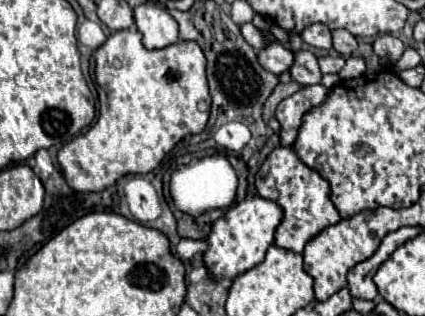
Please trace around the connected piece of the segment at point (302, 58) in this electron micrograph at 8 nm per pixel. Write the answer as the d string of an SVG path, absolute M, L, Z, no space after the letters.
M299 50L295 52L295 64L291 68L291 76L295 82L303 84L303 86L311 86L311 84L321 84L321 70L319 70L319 62L317 56L313 56L307 50Z

